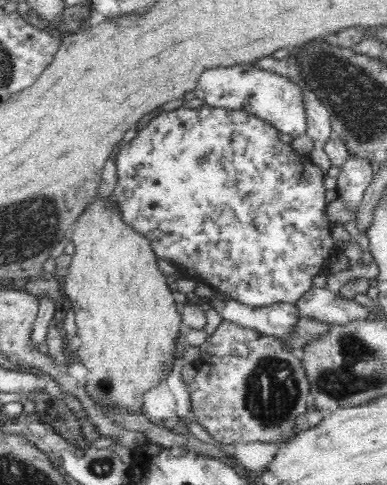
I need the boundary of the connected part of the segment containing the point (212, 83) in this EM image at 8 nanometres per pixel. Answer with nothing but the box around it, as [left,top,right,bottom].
[194,63,308,139]

